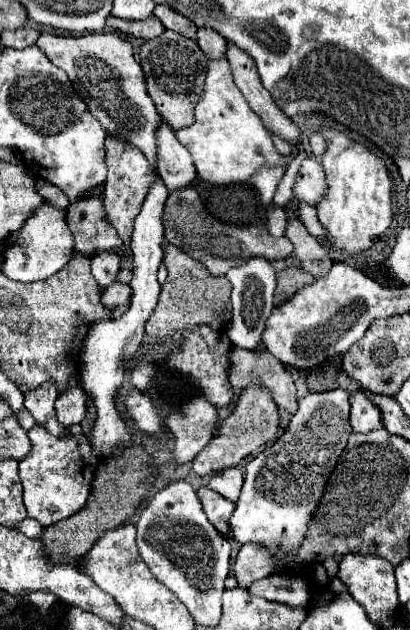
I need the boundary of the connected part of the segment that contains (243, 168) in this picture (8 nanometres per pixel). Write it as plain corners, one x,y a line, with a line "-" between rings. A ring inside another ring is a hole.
209,60
207,84
205,84
205,92
203,92
201,102
195,106
195,120
197,122
193,126
177,130
175,136
191,152
197,174
205,182
211,182
211,184
245,182
245,180
251,178
251,174
255,174
255,170
259,170
259,166
285,166
293,158
293,154
283,156
283,154
277,152
277,148
275,148
269,132
265,130
261,118
249,108
247,100
243,98
241,90
235,86
235,82
231,82
231,66
229,66
227,60

